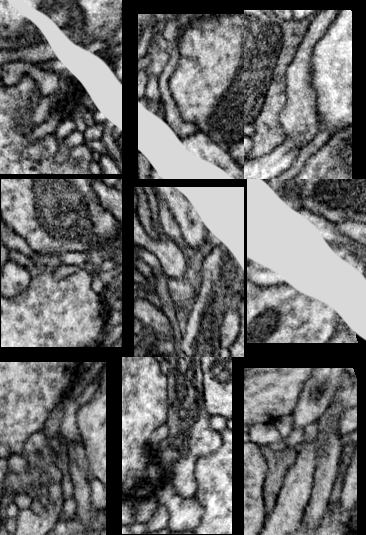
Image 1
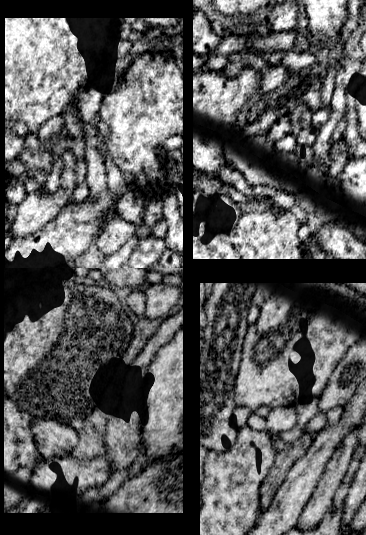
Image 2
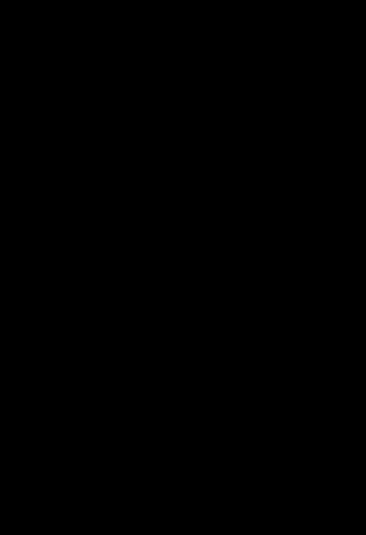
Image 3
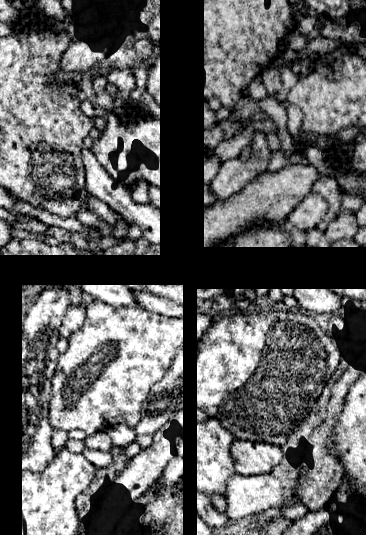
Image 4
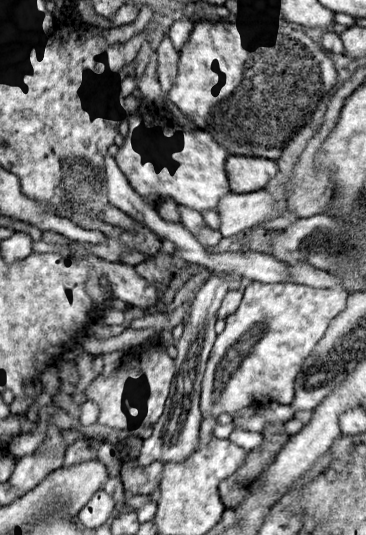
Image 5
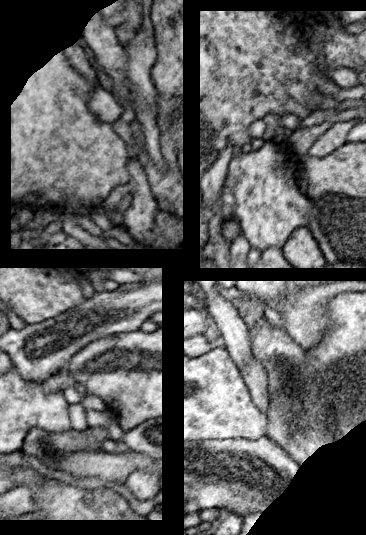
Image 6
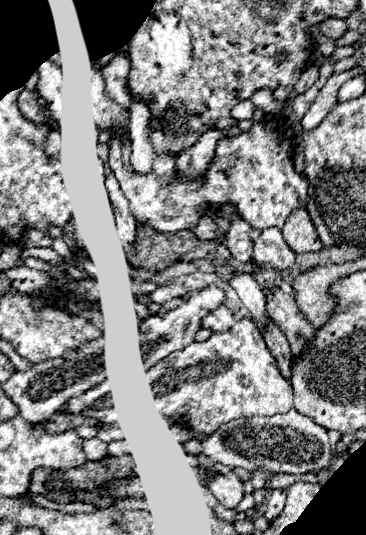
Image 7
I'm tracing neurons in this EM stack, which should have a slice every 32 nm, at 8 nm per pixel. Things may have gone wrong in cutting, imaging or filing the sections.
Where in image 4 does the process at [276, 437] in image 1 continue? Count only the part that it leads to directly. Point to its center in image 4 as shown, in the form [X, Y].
[97, 442]

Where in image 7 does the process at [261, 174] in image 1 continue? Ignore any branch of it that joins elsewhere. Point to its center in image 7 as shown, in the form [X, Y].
[271, 247]

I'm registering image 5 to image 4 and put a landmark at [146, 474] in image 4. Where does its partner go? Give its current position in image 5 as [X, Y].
[309, 453]

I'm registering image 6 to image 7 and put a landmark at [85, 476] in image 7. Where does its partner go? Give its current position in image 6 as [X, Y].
[68, 444]

